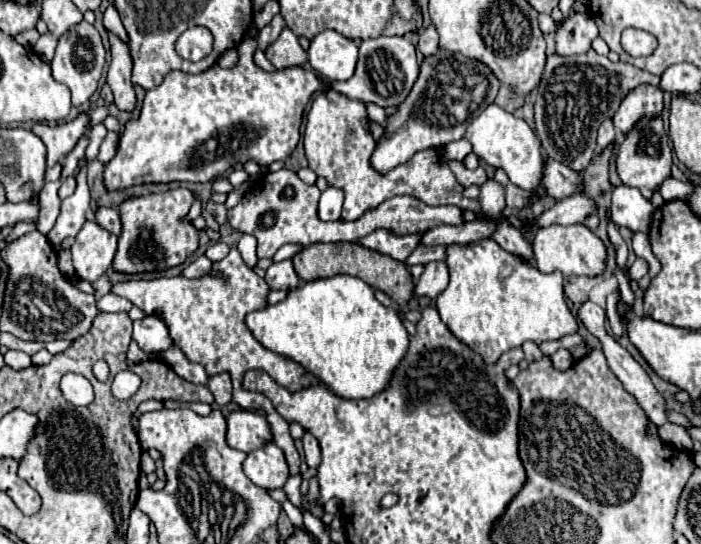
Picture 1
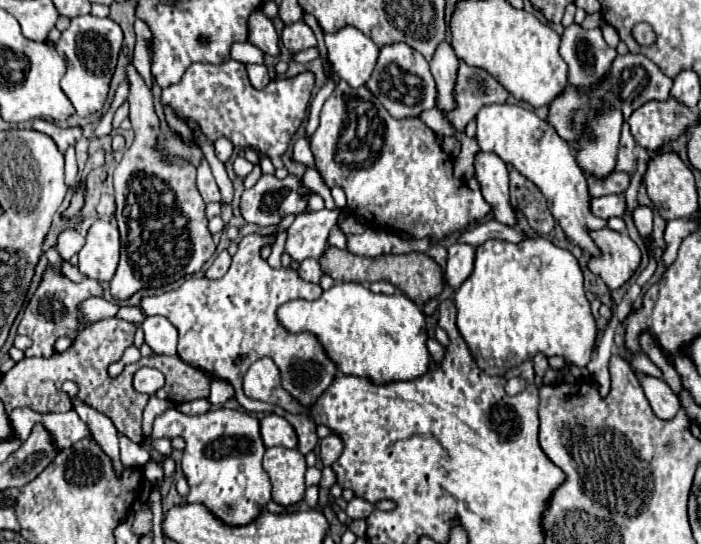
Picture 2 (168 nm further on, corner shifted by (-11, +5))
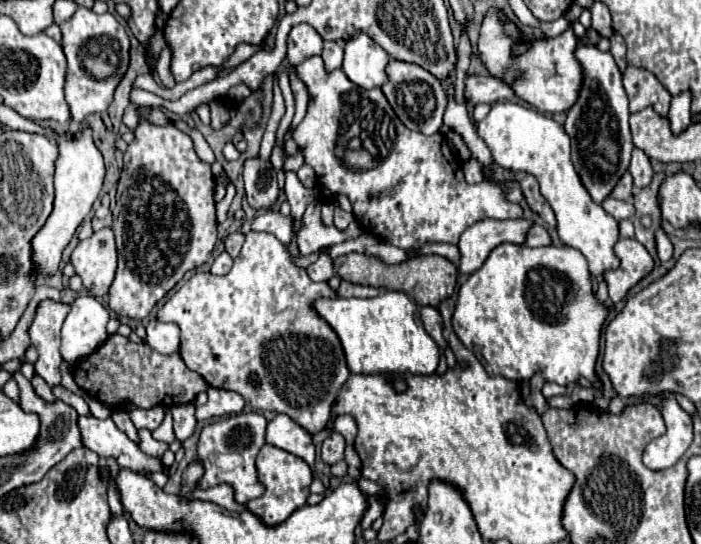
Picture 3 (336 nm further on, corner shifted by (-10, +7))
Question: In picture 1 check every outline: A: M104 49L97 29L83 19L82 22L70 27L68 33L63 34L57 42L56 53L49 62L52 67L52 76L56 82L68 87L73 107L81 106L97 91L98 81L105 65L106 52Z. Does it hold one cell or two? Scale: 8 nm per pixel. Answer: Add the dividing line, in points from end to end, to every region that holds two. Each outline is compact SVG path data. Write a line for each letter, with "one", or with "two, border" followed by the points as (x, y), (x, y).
A: one

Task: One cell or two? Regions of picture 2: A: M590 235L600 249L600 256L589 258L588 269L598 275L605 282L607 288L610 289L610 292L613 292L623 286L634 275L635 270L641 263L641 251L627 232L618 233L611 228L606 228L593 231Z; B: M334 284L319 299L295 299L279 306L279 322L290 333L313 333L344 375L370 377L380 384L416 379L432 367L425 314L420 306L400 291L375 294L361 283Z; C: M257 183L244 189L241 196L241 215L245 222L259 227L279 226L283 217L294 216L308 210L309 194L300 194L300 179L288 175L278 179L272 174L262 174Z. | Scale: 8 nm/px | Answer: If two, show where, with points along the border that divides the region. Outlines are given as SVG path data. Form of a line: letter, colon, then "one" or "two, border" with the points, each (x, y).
A: one
B: one
C: one

